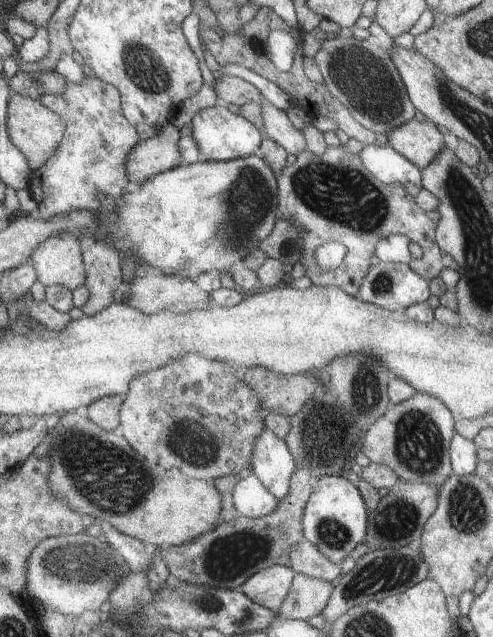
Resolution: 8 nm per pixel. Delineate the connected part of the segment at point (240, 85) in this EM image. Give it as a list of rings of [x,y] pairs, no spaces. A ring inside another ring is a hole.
[[[222,76],[216,81],[213,89],[217,95],[218,103],[224,105],[233,103],[241,107],[250,102],[260,103],[263,95],[261,91],[243,77]]]

